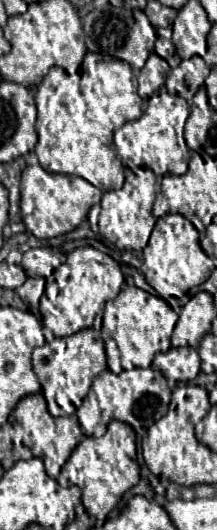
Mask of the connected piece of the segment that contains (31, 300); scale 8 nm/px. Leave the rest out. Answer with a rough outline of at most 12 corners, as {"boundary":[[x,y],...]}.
{"boundary":[[27,278],[16,290],[28,310],[38,316],[44,278]]}

